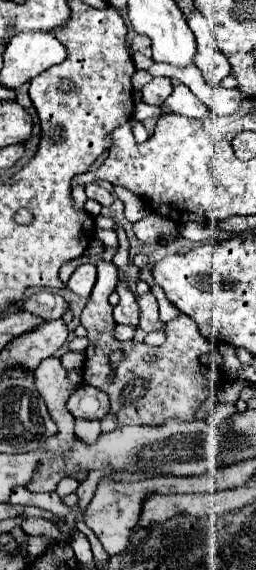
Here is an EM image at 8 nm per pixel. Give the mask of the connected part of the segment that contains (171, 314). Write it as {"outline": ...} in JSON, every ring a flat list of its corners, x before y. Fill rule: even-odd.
{"outline":[[154,286,154,288,152,288,152,294,156,296,156,300,158,300,158,304,160,304,160,320,162,320,162,322,170,322,170,320,174,320,174,318,180,316,180,310,178,310,174,304,168,302,168,298,164,296,164,292,162,292,160,286]]}

